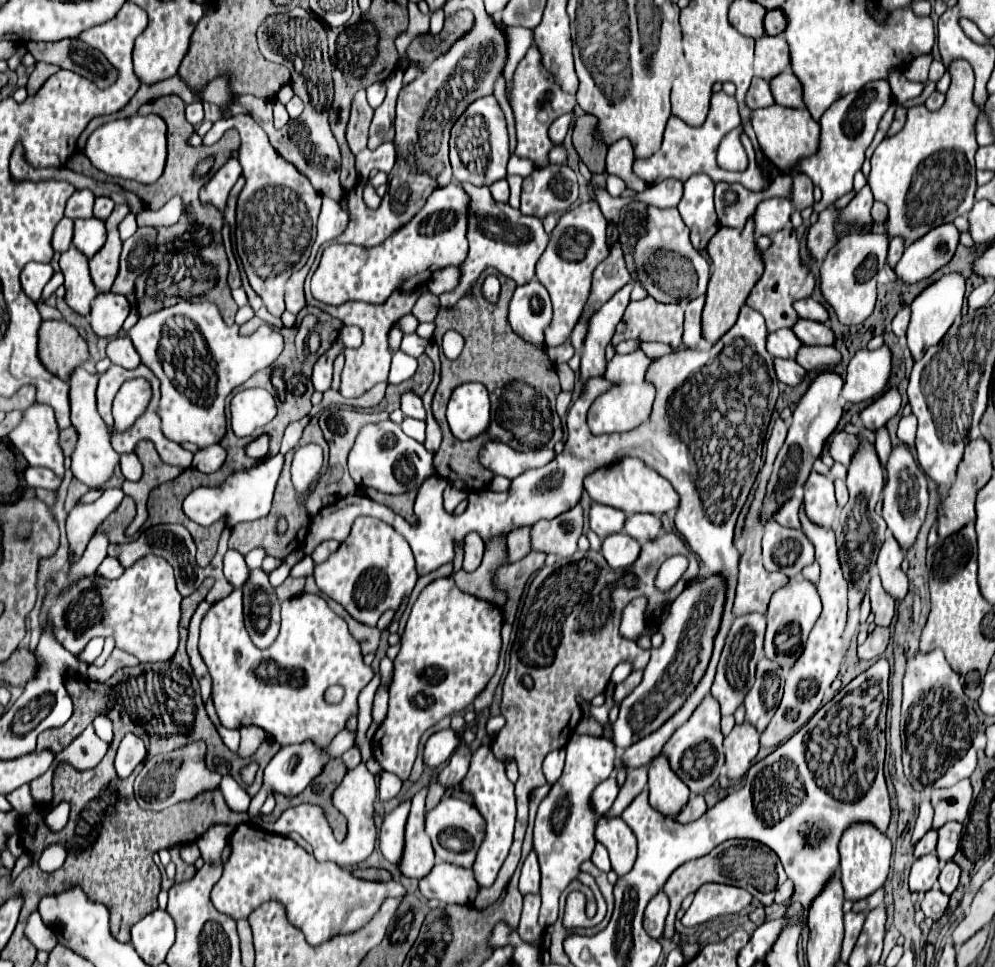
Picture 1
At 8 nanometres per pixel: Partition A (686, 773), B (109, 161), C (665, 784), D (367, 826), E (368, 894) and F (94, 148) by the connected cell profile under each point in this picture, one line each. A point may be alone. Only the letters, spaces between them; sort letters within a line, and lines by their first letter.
A
B F
C
D
E

